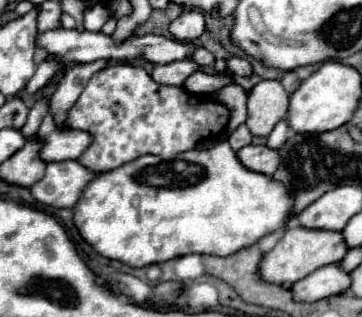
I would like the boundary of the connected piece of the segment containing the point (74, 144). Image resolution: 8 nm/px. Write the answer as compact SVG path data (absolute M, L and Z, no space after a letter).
M51 113L45 115L39 131L39 137L45 139L45 147L41 151L41 159L45 161L67 161L67 159L79 159L81 153L91 145L89 133L77 131L77 129L65 129L59 131Z

